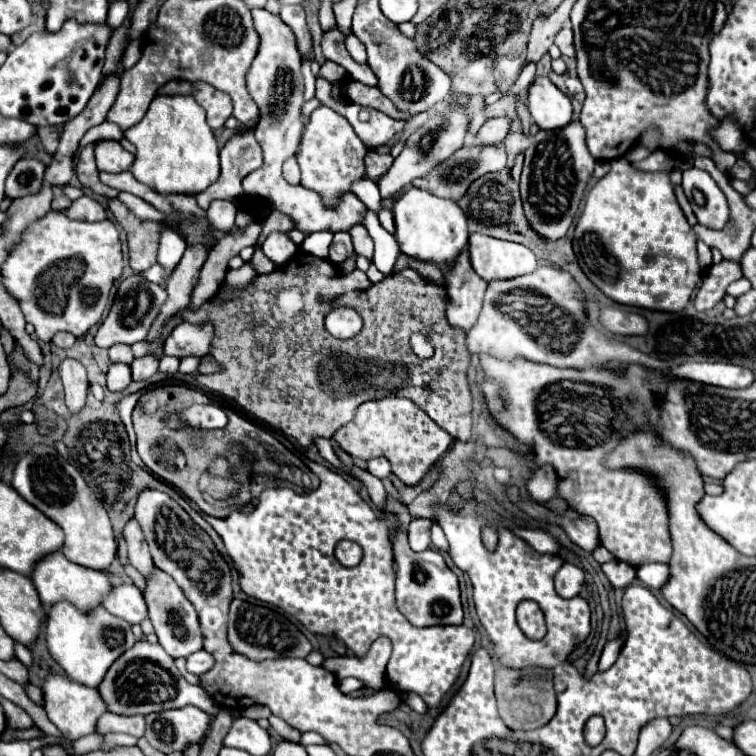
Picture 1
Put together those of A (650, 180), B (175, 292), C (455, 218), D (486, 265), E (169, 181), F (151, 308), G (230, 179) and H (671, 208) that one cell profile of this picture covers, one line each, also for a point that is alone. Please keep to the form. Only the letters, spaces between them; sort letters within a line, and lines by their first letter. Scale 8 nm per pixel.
A H
B
C
D
E
F
G

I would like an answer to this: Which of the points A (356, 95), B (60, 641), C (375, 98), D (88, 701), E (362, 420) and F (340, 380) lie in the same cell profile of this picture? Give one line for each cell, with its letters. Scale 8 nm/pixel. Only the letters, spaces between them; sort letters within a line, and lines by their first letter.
A C
B
D
E
F

